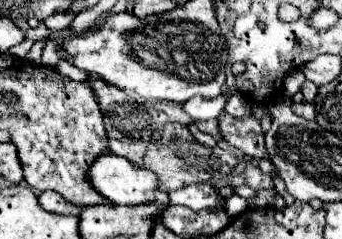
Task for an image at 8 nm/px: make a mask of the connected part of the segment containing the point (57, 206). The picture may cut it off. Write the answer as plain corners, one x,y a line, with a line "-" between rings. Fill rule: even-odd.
42,192
42,194
38,196
38,200
40,200
40,206
42,206
44,210
48,210
48,212
54,212
54,214
70,214
70,216
78,216
78,214
80,214
80,208
78,208
78,206
66,202
66,200
64,200
60,194
56,194
56,192

